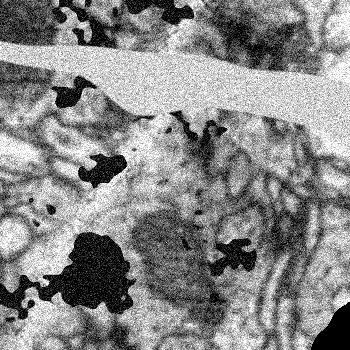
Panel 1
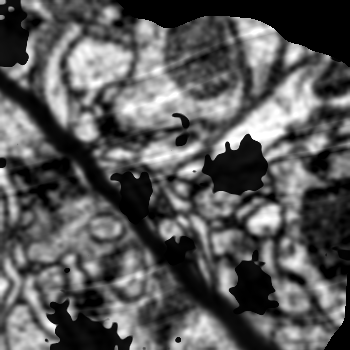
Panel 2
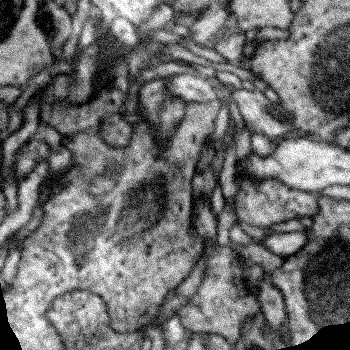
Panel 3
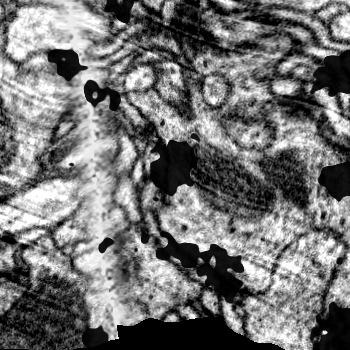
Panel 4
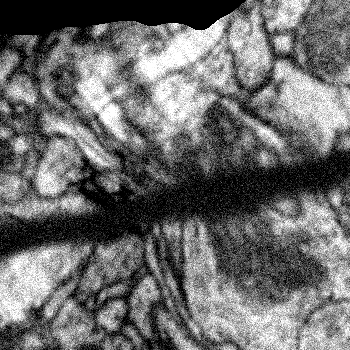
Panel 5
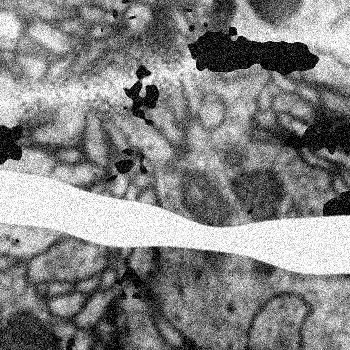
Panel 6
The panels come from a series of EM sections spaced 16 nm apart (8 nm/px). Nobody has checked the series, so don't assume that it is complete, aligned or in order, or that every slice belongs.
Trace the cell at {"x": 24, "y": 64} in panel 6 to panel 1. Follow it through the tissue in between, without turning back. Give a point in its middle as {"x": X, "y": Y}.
{"x": 126, "y": 42}

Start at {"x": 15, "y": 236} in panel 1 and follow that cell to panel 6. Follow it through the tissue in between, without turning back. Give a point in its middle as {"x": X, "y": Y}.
{"x": 66, "y": 306}

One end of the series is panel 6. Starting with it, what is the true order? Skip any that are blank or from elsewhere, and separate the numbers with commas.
6, 3, 4, 2, 5, 1

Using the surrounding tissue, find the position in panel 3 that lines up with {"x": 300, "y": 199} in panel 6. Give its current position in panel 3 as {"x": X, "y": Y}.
{"x": 51, "y": 259}

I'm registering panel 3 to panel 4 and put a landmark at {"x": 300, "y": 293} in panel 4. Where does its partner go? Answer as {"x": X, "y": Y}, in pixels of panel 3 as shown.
{"x": 87, "y": 343}

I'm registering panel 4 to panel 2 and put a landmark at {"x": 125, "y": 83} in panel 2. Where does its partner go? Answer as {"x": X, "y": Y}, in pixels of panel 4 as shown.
{"x": 27, "y": 67}

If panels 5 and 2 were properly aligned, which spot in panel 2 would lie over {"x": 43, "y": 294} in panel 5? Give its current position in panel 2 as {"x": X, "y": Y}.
{"x": 275, "y": 136}

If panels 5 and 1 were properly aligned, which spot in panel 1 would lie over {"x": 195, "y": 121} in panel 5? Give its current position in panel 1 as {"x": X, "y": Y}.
{"x": 272, "y": 18}

